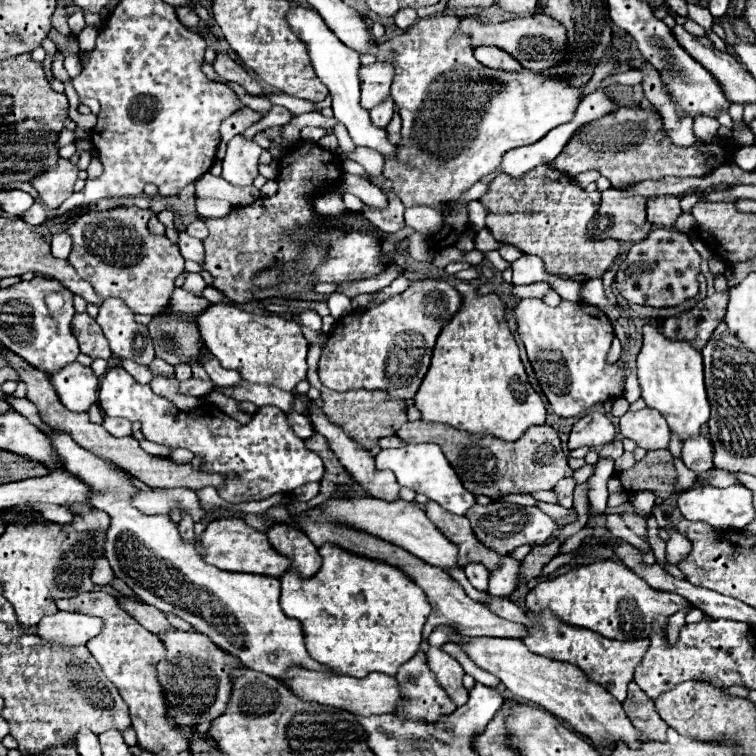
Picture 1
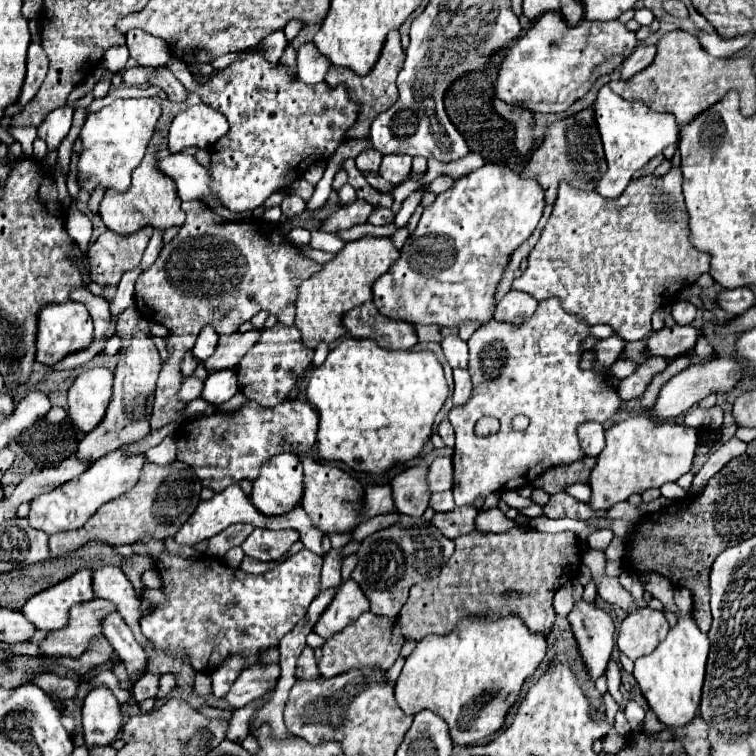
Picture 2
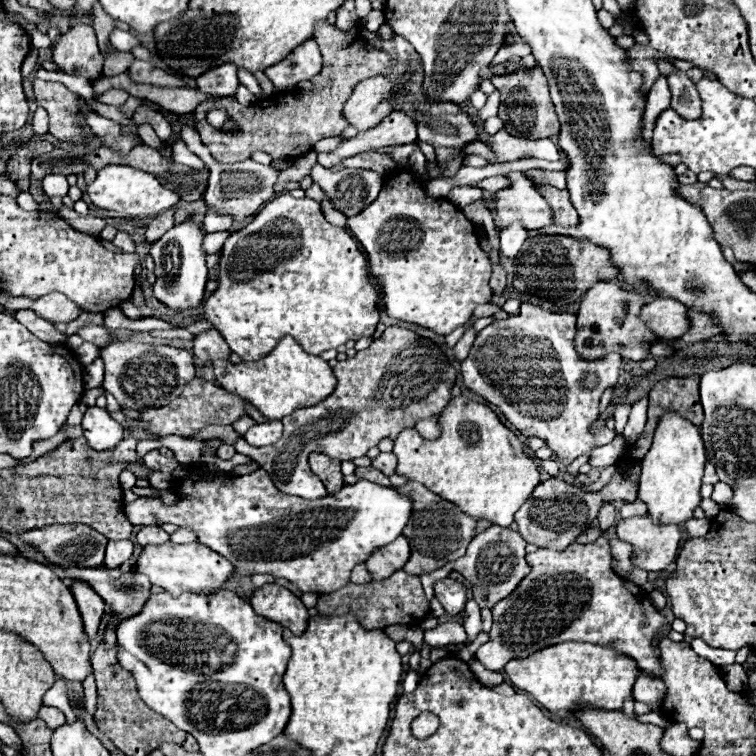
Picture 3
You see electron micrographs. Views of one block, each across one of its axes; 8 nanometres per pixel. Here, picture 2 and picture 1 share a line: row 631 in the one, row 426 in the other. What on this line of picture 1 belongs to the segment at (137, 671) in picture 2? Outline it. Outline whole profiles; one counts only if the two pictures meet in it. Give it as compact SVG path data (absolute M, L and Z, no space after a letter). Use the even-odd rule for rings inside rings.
M104 418L102 426L112 434L112 436L130 436L132 434L132 428L130 428L130 422L128 420L118 420L118 418Z

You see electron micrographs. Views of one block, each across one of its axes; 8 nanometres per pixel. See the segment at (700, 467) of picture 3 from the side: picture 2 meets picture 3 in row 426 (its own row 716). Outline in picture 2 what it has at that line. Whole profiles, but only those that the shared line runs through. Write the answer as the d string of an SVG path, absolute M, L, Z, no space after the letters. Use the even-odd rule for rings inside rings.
M676 588L674 590L674 602L680 608L678 612L678 624L670 628L666 640L660 642L660 646L634 662L634 678L648 702L648 706L654 710L658 720L670 728L682 728L698 716L700 696L702 696L702 684L704 684L704 670L706 670L706 658L710 650L710 640L704 632L700 632L694 616L692 616L692 594L688 588Z

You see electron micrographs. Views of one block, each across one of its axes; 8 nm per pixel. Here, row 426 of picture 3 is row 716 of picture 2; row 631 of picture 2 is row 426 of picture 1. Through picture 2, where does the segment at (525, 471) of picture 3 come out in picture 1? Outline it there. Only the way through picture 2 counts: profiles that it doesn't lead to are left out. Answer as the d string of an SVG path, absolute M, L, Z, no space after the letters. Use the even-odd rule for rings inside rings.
M458 282L456 290L462 296L462 306L458 314L454 314L454 318L442 328L436 340L432 364L428 368L426 378L420 384L418 394L414 396L414 404L422 412L422 420L426 422L450 424L470 434L488 432L504 440L518 440L530 426L544 424L546 408L540 394L528 382L528 374L520 360L518 344L504 316L506 306L502 298L496 294L478 296L478 284L472 282Z

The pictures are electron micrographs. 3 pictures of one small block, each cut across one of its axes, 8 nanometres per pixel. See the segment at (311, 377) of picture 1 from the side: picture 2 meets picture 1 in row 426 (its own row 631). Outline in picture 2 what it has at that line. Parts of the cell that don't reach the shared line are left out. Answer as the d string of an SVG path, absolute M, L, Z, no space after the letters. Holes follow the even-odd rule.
M366 612L354 624L346 626L340 634L334 634L332 638L326 640L326 646L322 648L324 656L322 656L322 662L318 664L318 668L324 678L332 678L332 676L344 674L346 670L366 668L366 666L380 668L386 672L392 668L392 664L400 656L402 644L404 644L404 638L402 638L402 632L400 632L400 626L396 620Z

